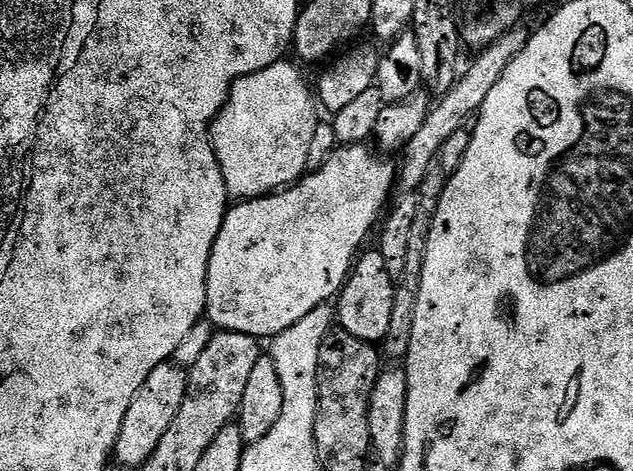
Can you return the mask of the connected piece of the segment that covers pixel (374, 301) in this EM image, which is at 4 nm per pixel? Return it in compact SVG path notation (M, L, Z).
M378 249L364 250L337 296L338 326L353 333L353 337L361 337L361 341L382 344L389 333L395 289L396 280L389 273L389 265L385 265L385 257L381 257Z

